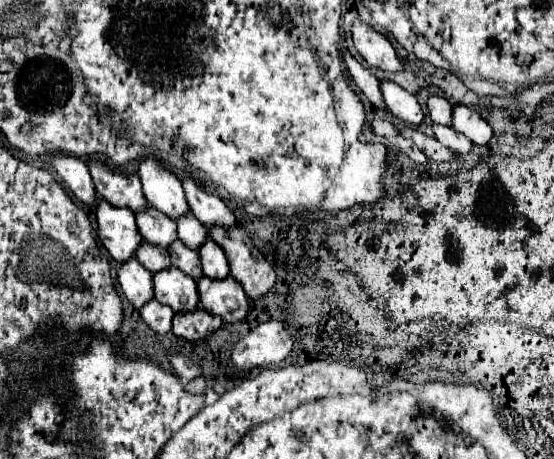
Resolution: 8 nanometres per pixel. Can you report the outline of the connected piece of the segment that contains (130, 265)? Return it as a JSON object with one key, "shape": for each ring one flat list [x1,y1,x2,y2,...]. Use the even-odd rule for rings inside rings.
{"shape":[[136,259,126,261,118,271,118,283,126,299,136,307,142,309,148,301,154,299,154,283,152,273,146,271]]}

